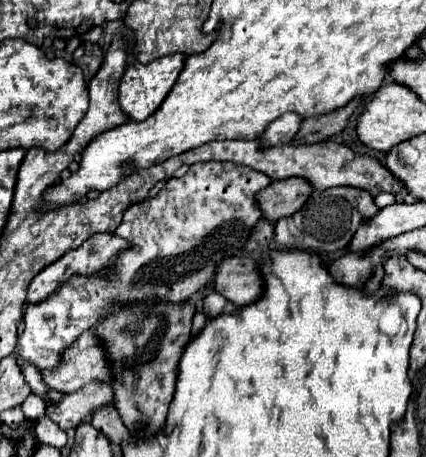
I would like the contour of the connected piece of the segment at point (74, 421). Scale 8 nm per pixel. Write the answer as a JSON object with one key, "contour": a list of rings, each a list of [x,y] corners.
{"contour":[[[110,382],[86,384],[84,388],[62,396],[62,400],[46,408],[46,416],[62,430],[68,430],[88,420],[102,404],[112,404]]]}

